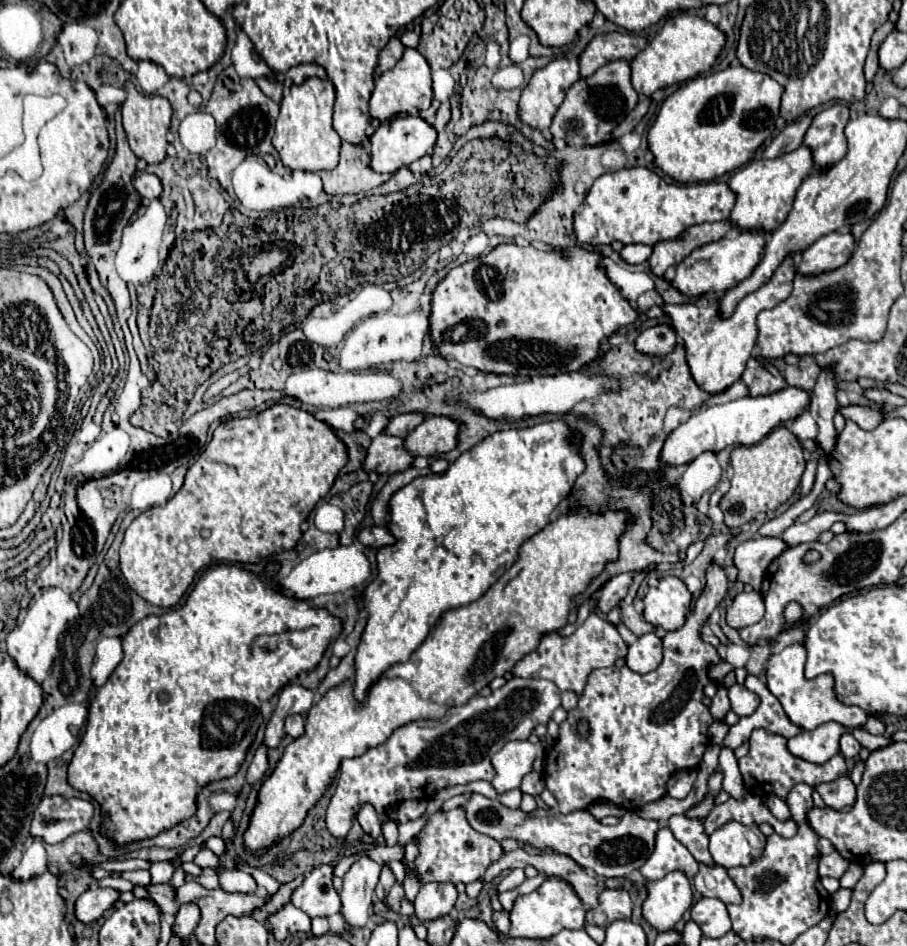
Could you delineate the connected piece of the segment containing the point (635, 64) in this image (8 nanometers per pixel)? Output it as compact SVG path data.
M680 14L668 18L662 30L656 34L654 40L646 44L646 48L630 62L632 68L632 86L638 94L650 96L652 92L686 82L710 70L716 56L724 46L724 34L710 22L694 16L694 14Z

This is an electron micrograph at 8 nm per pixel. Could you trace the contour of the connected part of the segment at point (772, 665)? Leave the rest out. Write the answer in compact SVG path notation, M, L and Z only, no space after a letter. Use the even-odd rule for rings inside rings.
M792 644L786 646L780 654L772 654L766 662L766 686L768 690L782 702L786 716L804 730L814 730L824 722L838 722L846 728L864 726L868 714L862 708L846 706L840 700L836 700L832 678L830 676L818 676L816 680L806 680L804 676L804 664L806 664L806 648L804 644Z

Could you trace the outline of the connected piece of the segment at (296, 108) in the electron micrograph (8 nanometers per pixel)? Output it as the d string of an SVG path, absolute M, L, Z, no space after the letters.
M308 78L300 86L288 86L284 90L284 104L275 123L272 146L278 150L280 160L290 170L332 170L338 164L340 136L332 128L332 104L334 88L330 80Z

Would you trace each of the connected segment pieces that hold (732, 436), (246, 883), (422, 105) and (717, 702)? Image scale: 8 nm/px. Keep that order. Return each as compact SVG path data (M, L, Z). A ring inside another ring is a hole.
M786 388L768 396L744 396L740 400L732 400L718 406L700 408L686 422L674 428L664 440L660 460L670 466L680 466L692 462L696 456L704 452L720 452L726 446L752 446L760 442L772 428L784 424L786 420L798 418L810 404L810 392L802 388Z
M234 870L234 872L222 872L220 874L220 884L224 886L222 890L226 892L254 892L256 890L256 882L250 874ZM234 886L234 888L230 888Z
M406 48L402 60L392 70L376 78L372 98L370 98L370 116L378 118L380 122L398 114L416 116L420 110L426 110L430 102L432 102L432 76L430 76L428 62L418 50Z
M718 684L718 694L712 698L710 712L714 718L724 718L724 714L730 710L730 700L728 700L728 688L724 684Z

